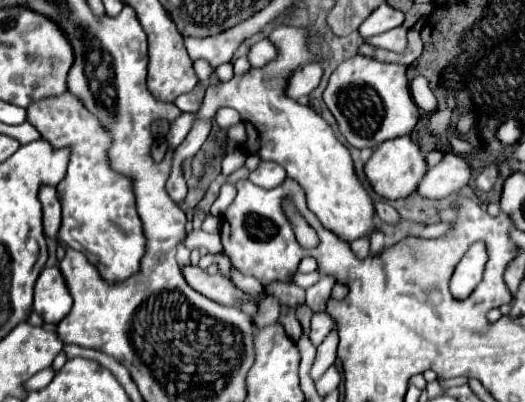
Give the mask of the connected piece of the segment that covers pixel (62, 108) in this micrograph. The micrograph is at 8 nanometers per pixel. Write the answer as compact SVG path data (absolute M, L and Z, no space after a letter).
M68 90L60 96L32 102L26 108L26 120L54 150L70 148L68 170L64 180L58 184L58 196L62 202L62 228L58 238L70 248L80 250L88 262L98 268L106 282L128 280L140 270L140 260L146 252L146 236L136 212L132 180L110 166L110 132L84 106L84 102Z

